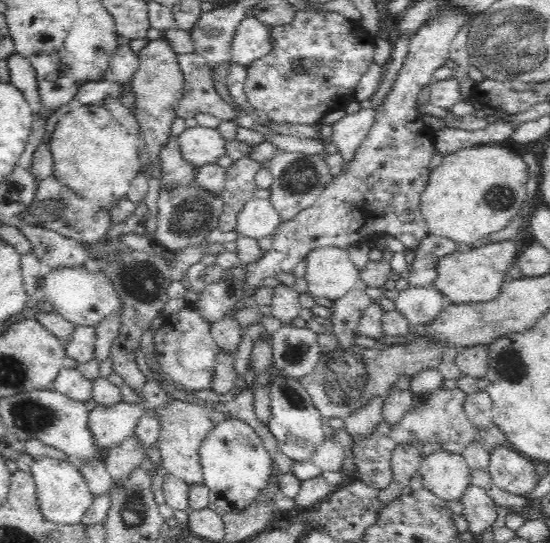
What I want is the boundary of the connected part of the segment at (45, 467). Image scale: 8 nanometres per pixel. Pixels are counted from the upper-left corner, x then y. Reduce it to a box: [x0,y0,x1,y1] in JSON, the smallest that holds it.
[31,457,94,525]

